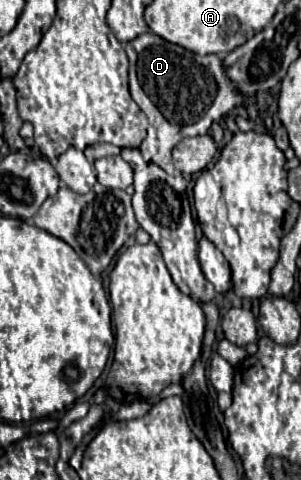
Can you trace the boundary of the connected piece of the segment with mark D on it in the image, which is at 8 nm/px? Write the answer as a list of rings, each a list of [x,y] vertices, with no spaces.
[[[151,31],[135,37],[127,45],[127,53],[129,47],[133,49],[133,67],[129,73],[131,97],[149,119],[147,137],[139,151],[145,161],[159,165],[165,173],[173,173],[171,151],[183,137],[205,135],[211,123],[229,115],[239,103],[253,103],[253,97],[237,93],[237,87],[225,75],[221,57],[217,55],[197,55],[161,39]]]

